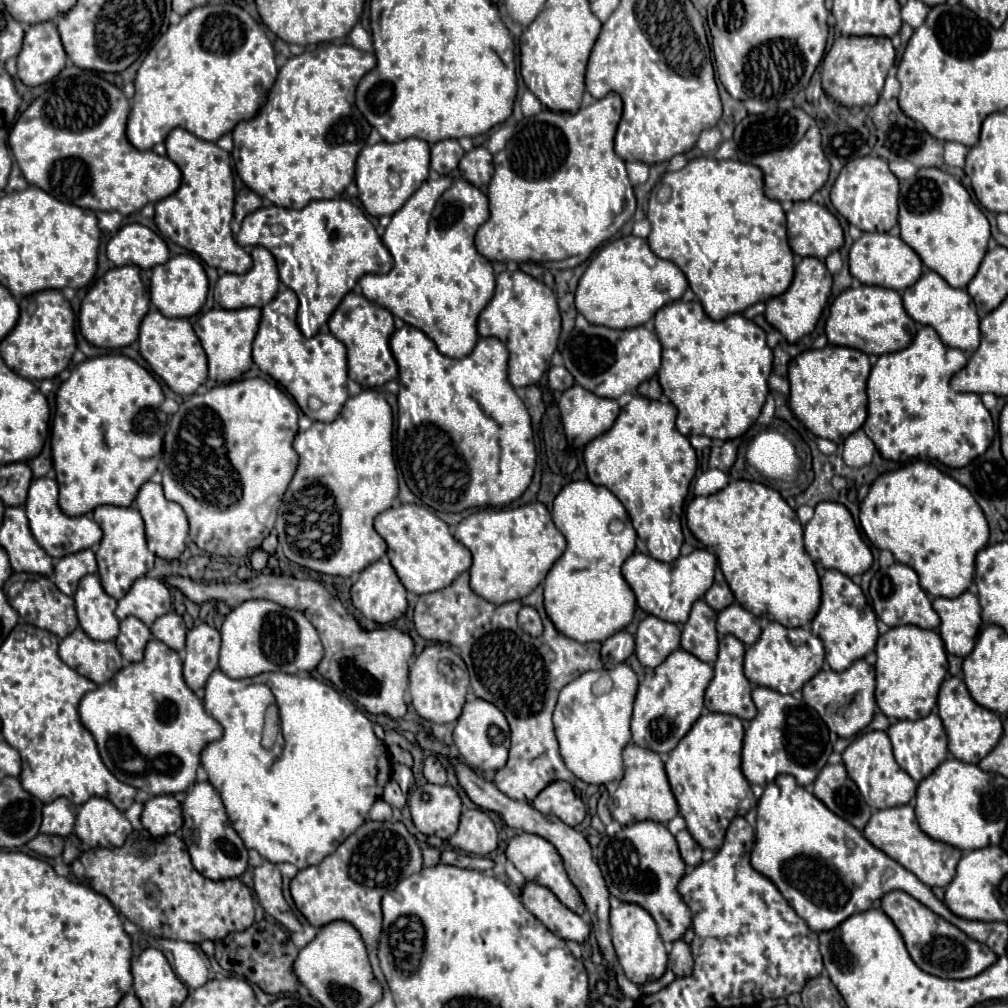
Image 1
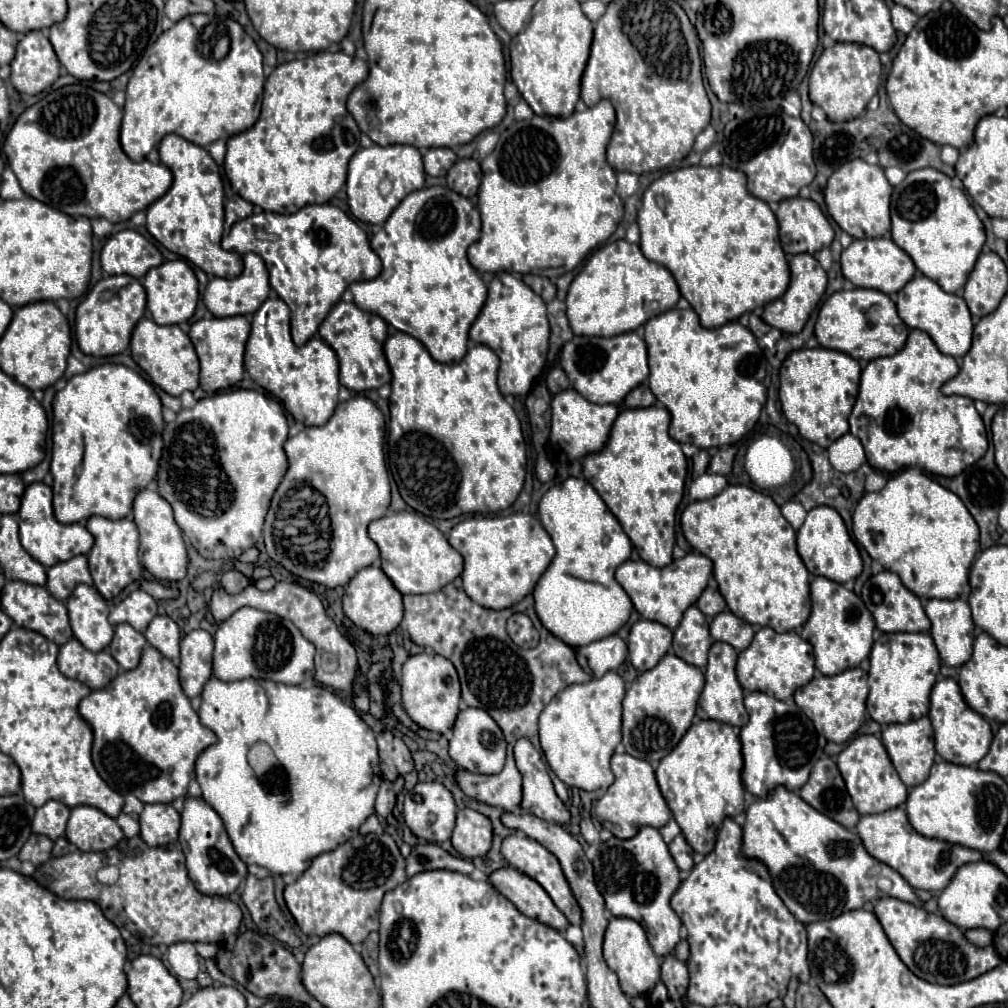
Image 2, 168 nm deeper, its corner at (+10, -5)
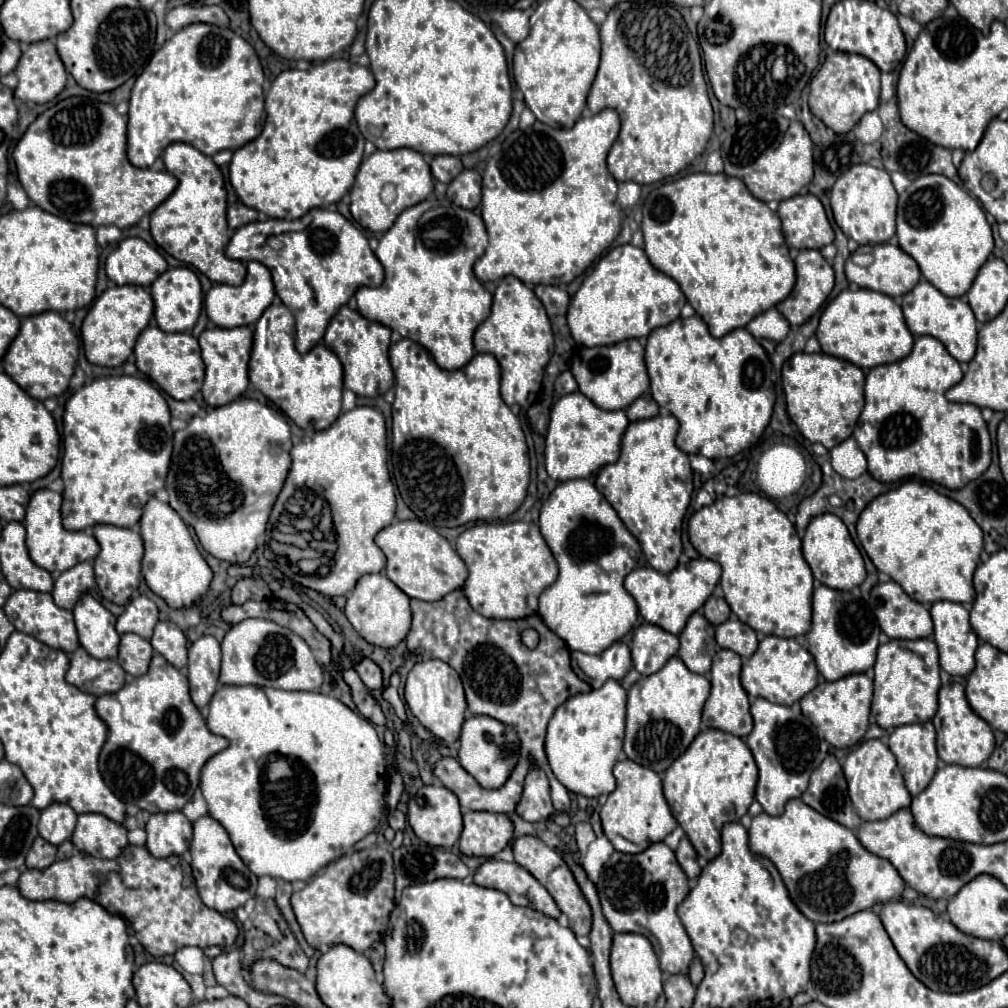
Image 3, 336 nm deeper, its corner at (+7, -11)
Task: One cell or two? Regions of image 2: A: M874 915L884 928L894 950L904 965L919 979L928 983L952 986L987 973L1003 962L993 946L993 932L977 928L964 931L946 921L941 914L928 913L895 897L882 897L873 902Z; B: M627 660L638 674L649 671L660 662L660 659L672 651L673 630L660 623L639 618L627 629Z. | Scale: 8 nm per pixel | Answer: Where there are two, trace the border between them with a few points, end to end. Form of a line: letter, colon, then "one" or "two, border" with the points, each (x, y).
A: two, border (965, 931), (965, 938), (977, 946), (985, 947), (990, 943), (992, 944)
B: one

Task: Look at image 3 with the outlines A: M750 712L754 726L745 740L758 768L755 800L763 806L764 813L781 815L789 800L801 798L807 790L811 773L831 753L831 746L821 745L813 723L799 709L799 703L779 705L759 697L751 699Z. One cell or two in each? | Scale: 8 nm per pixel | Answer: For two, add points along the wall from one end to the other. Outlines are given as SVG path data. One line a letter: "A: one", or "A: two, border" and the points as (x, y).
A: one

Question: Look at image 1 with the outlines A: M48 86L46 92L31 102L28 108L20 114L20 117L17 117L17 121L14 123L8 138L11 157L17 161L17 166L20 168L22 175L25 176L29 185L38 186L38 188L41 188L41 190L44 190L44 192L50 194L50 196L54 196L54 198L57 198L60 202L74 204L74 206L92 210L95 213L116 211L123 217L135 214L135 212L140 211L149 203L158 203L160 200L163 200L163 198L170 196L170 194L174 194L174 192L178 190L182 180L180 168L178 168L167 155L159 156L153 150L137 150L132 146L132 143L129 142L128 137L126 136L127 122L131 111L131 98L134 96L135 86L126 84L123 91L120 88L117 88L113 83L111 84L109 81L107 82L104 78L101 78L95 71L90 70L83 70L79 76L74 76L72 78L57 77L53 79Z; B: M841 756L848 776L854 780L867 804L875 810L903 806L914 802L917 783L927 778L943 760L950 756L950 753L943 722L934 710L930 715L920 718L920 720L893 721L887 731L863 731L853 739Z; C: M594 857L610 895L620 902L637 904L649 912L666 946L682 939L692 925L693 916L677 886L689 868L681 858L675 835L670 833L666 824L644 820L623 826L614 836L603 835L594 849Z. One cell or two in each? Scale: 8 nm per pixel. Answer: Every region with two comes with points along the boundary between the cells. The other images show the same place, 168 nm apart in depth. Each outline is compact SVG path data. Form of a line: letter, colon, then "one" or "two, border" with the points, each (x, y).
A: one
B: two, border (887, 731), (886, 733), (892, 746), (893, 758), (916, 783)
C: one

